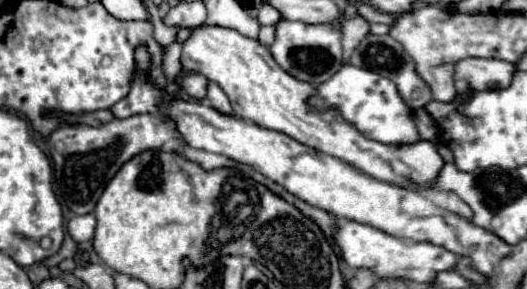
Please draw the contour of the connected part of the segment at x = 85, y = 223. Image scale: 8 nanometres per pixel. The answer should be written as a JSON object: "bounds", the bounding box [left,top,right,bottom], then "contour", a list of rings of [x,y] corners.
{"bounds":[68,214,96,244],"contour":[[[92,214],[86,216],[74,216],[68,220],[68,232],[70,236],[80,244],[86,242],[94,236],[94,228],[96,228],[96,220]]]}

